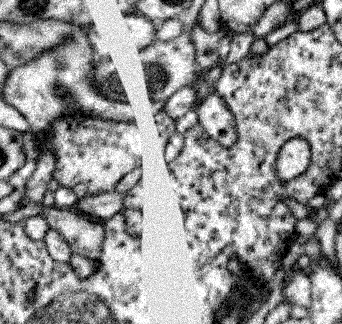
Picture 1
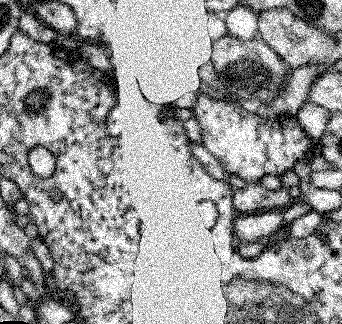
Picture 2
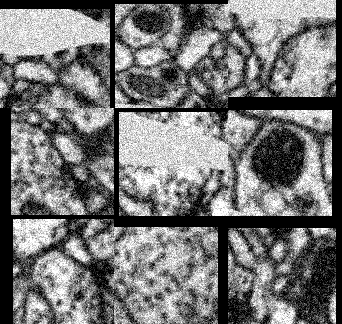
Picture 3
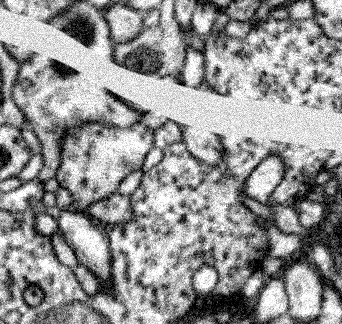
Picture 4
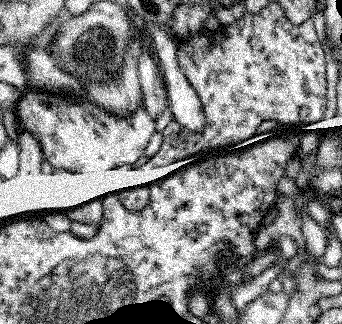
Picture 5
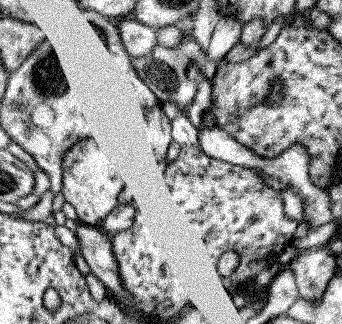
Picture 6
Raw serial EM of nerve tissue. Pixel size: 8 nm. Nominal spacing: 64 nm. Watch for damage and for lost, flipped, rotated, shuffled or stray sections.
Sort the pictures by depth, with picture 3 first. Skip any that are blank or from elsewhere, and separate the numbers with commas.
3, 6, 4, 1, 5, 2

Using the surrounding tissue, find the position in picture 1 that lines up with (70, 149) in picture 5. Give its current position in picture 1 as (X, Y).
(80, 163)

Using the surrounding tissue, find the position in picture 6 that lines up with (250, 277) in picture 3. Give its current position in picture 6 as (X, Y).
(293, 227)

